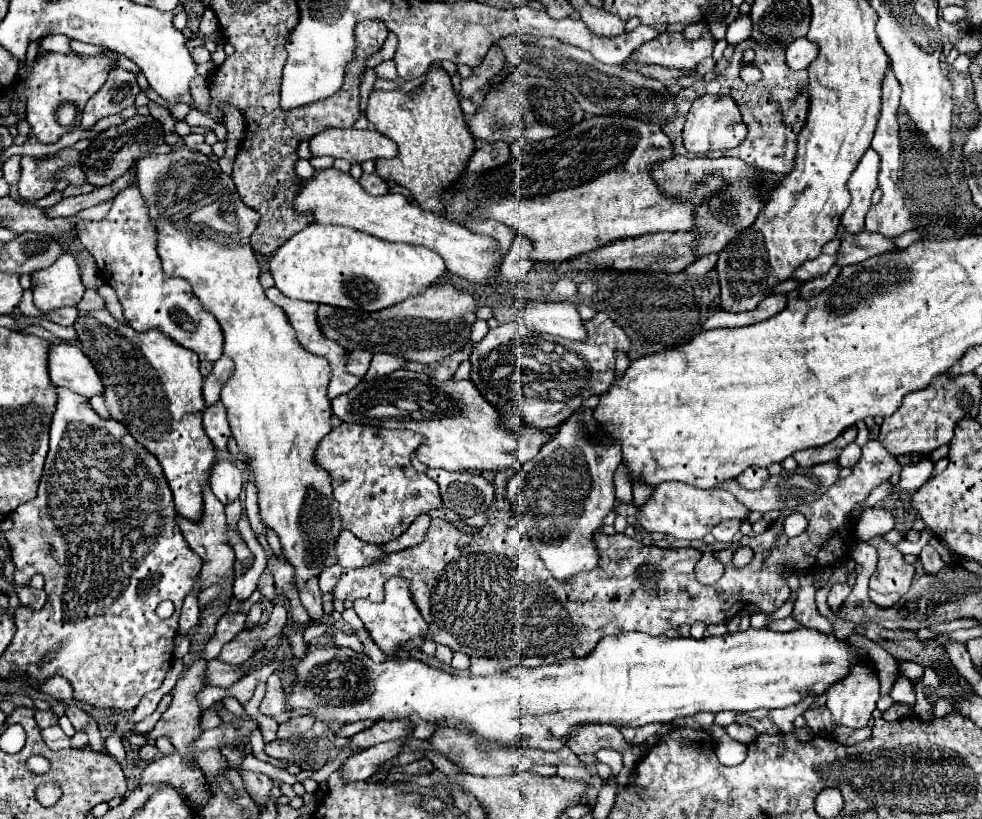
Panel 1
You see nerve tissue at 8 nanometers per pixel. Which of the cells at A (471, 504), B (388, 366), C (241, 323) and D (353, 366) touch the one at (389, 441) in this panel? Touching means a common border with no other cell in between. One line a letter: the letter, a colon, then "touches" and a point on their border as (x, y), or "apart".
A: touches (437, 486)
B: apart
C: touches (330, 477)
D: apart

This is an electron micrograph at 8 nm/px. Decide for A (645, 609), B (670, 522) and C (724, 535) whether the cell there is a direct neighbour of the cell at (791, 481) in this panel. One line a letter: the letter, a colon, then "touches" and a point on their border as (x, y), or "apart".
A: touches (813, 501)
B: touches (735, 498)
C: apart

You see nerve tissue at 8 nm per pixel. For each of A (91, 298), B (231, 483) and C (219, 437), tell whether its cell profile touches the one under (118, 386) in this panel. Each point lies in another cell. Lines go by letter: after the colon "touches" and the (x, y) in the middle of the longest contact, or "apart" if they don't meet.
A: touches (92, 310)
B: touches (211, 471)
C: touches (204, 430)

